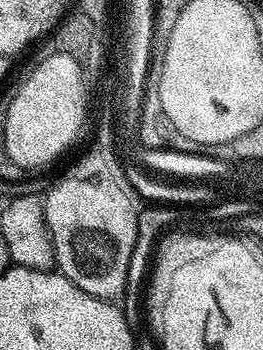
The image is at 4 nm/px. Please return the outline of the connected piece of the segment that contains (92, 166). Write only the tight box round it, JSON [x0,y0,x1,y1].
[44,151,139,301]

